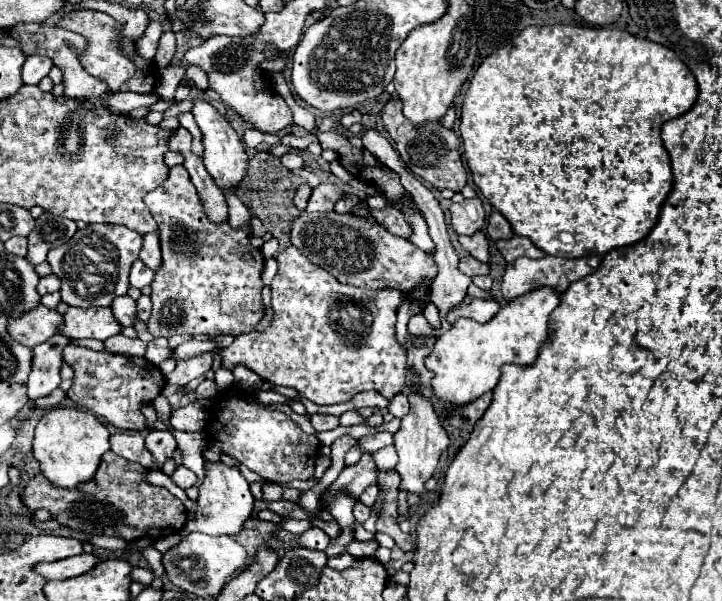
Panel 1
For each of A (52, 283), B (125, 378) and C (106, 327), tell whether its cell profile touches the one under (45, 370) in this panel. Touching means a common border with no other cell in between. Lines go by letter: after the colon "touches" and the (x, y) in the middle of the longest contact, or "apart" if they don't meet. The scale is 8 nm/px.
A: apart
B: touches (63, 350)
C: touches (66, 335)

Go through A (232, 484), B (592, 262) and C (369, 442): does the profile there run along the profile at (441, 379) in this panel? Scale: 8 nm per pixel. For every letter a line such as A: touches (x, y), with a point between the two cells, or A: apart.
A: apart
B: touches (534, 290)
C: apart

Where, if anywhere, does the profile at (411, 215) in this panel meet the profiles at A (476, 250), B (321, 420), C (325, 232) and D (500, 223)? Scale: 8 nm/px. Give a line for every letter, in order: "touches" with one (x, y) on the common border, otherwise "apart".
A: apart
B: apart
C: touches (418, 247)
D: apart

